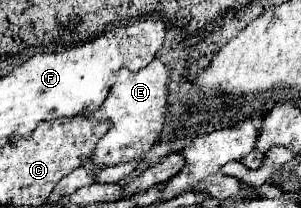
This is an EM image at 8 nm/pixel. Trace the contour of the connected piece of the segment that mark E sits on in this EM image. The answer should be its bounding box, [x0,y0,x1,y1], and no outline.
[84,59,170,165]

